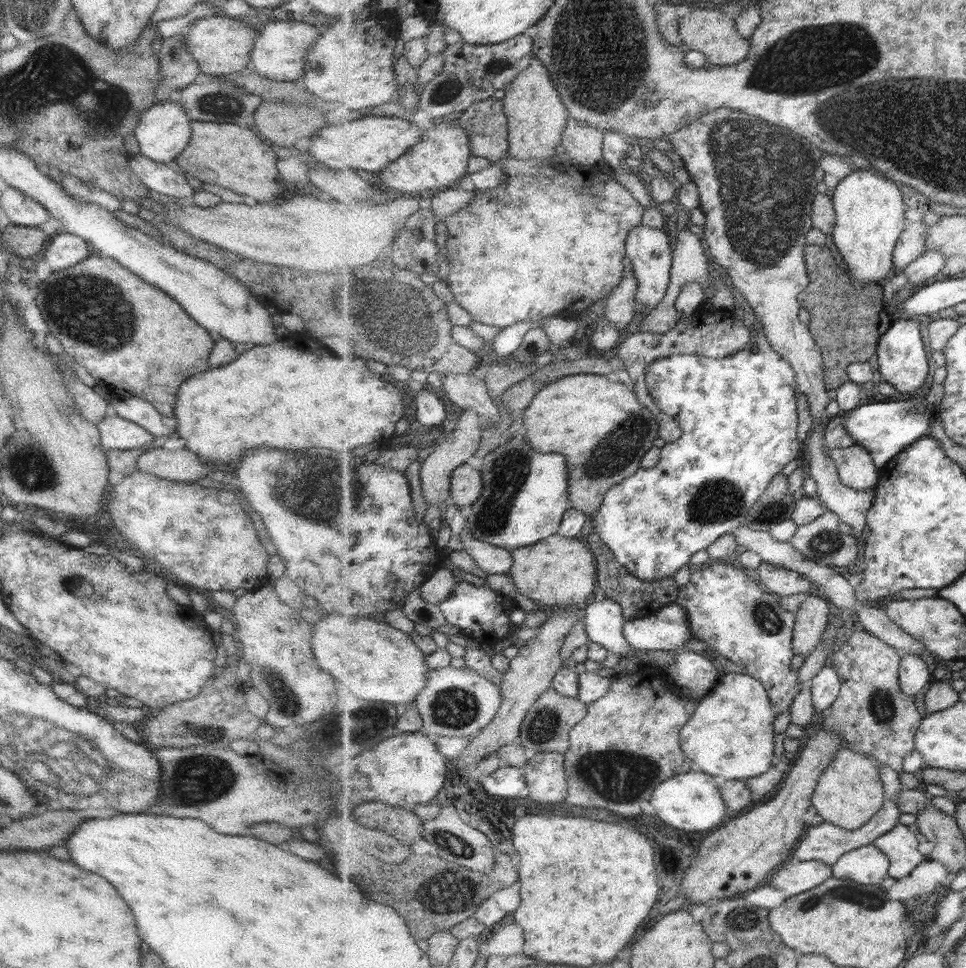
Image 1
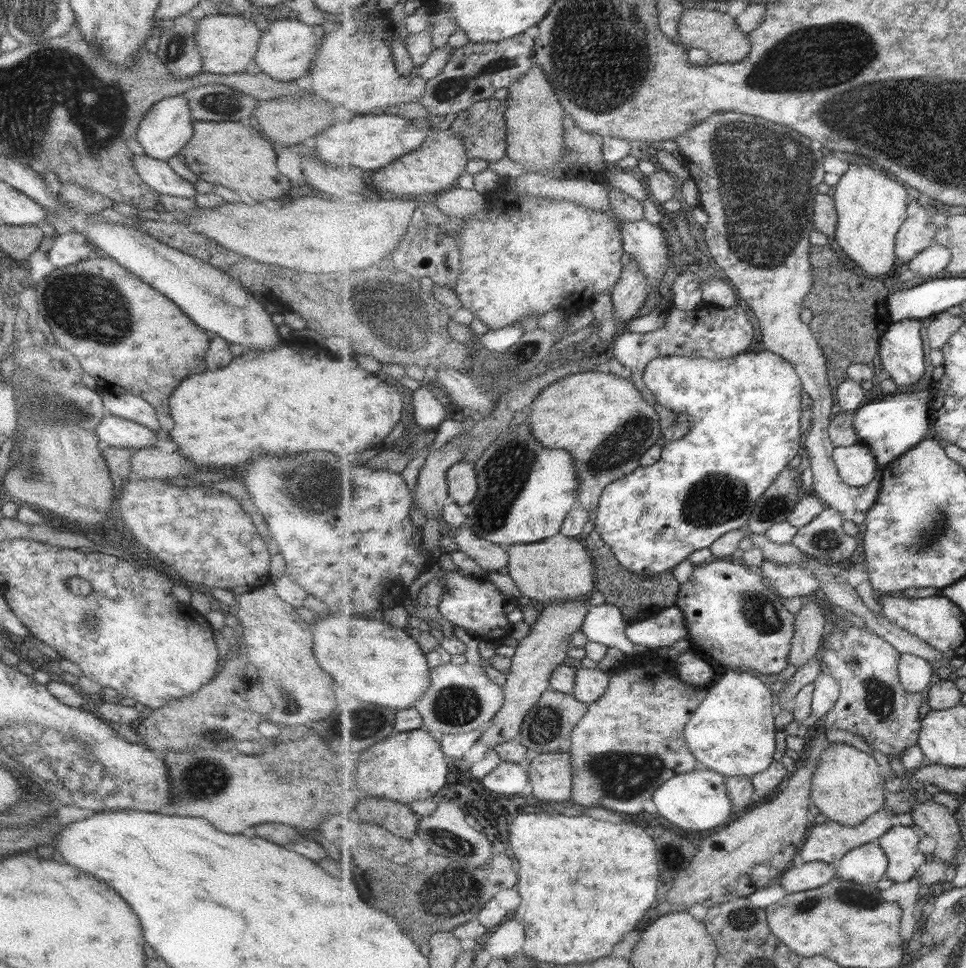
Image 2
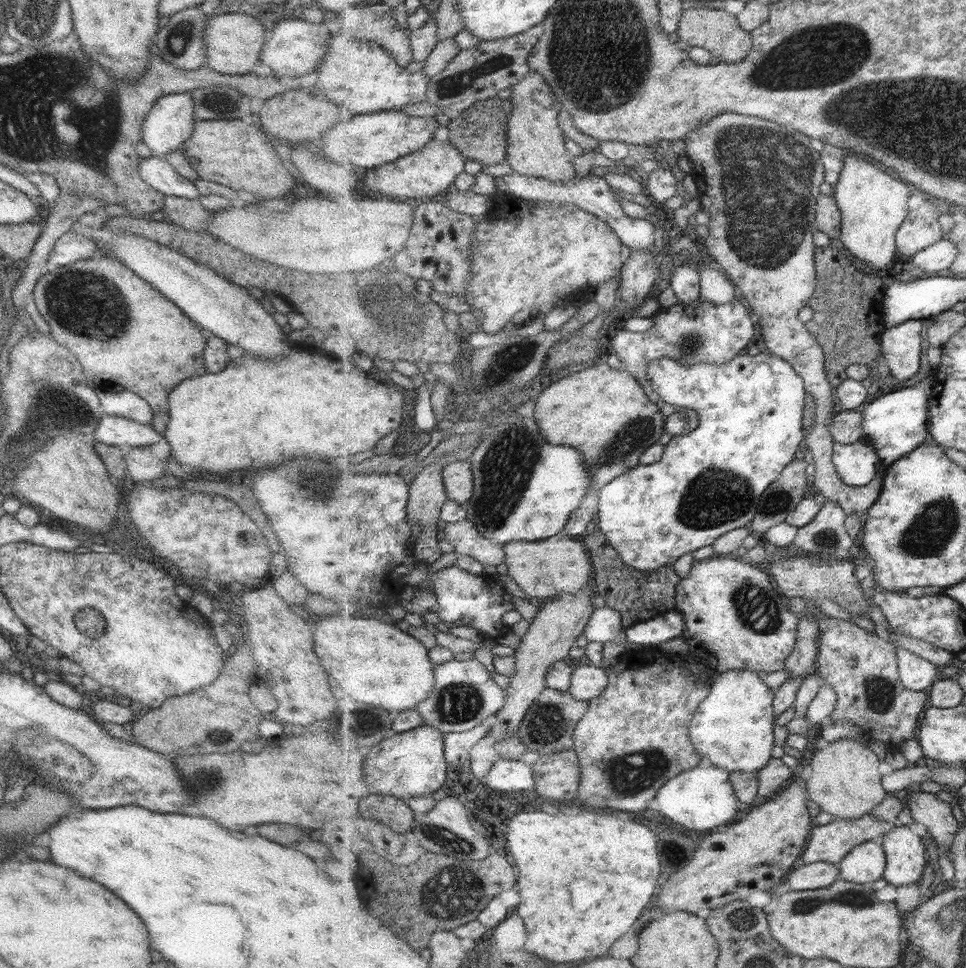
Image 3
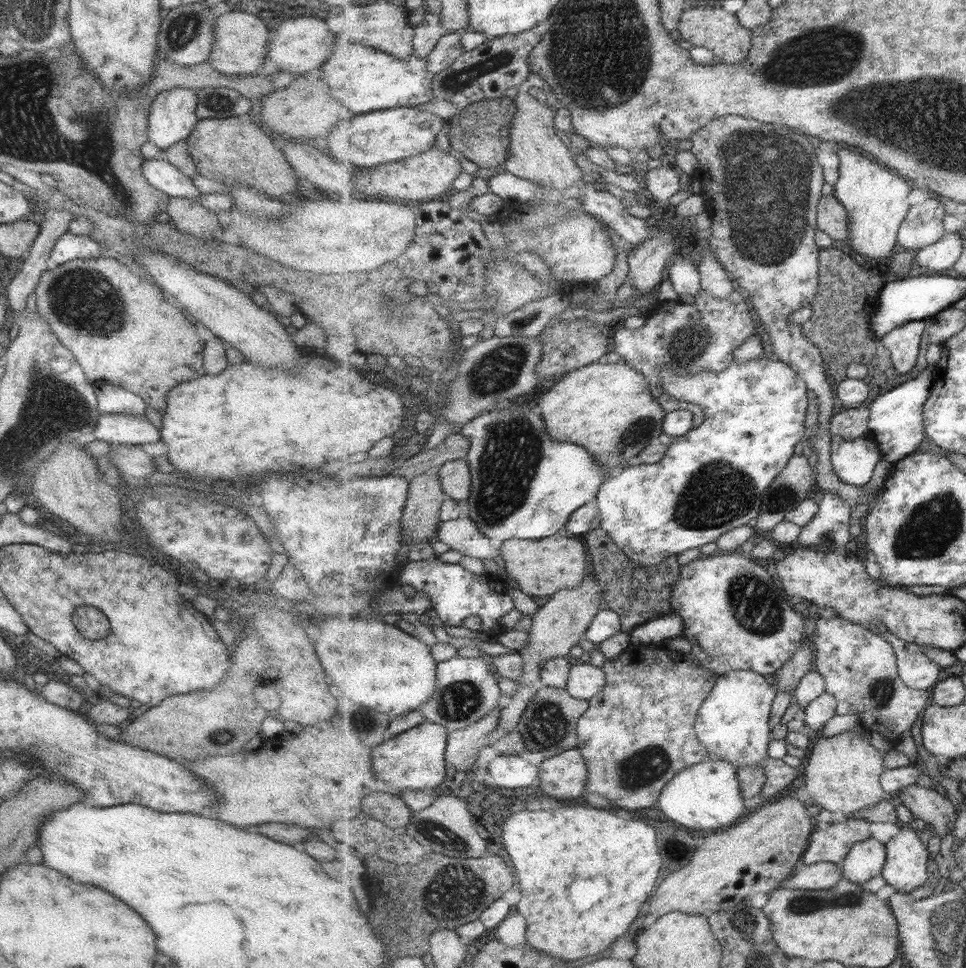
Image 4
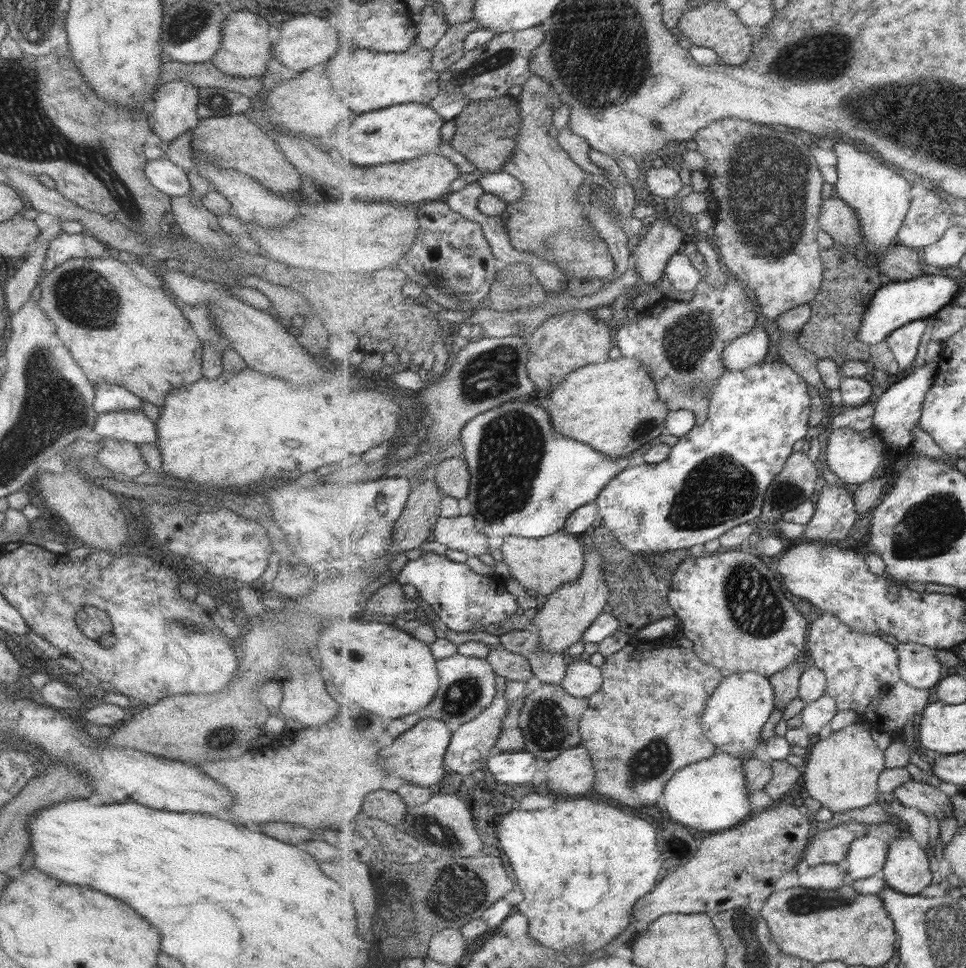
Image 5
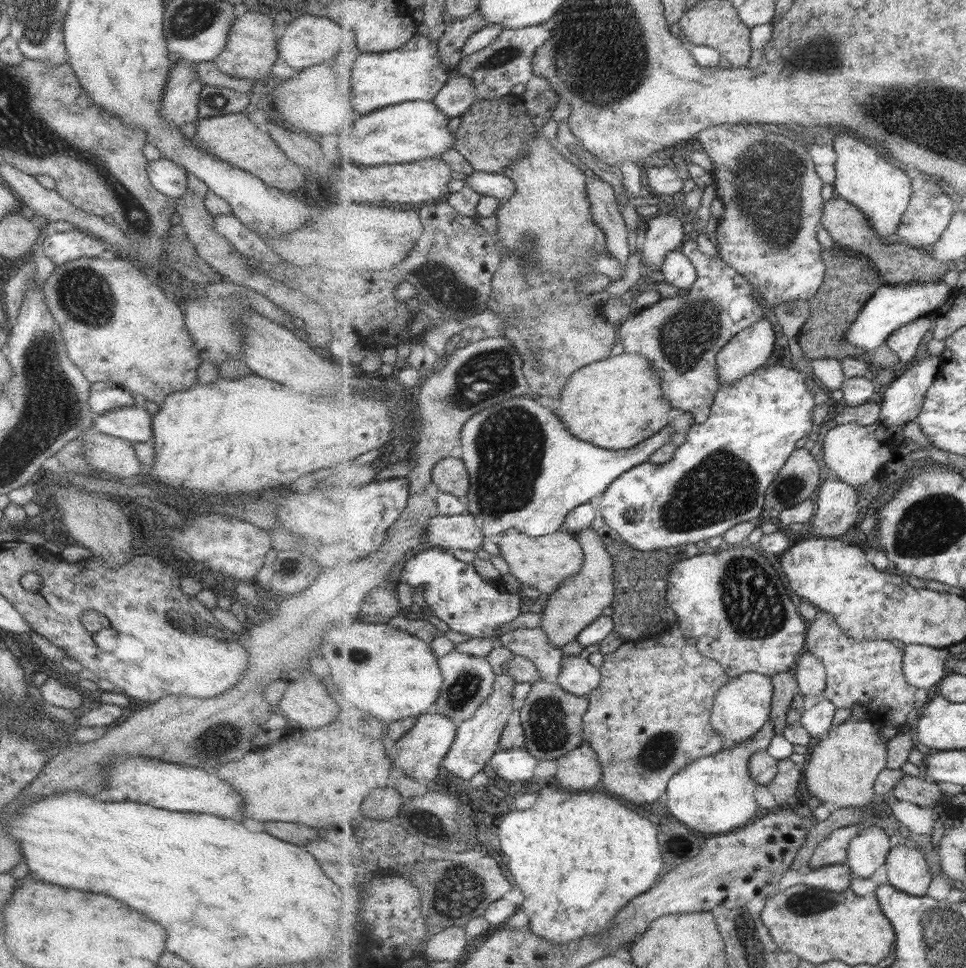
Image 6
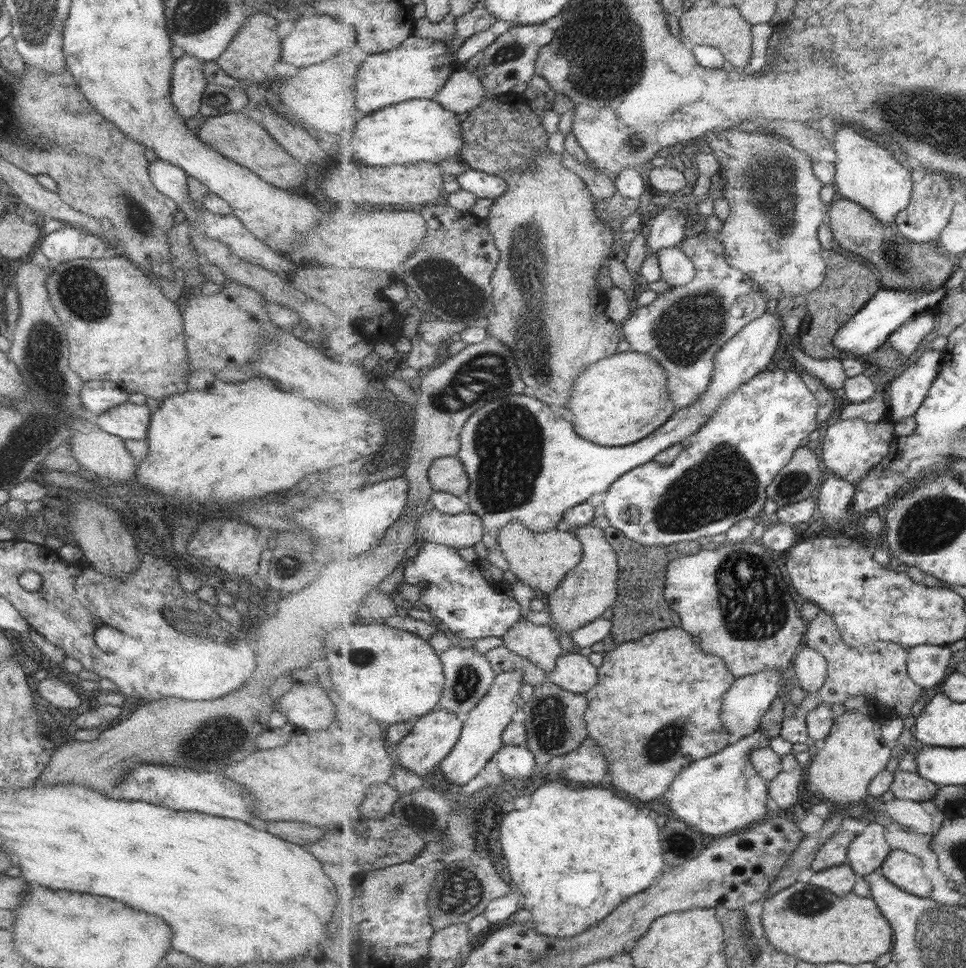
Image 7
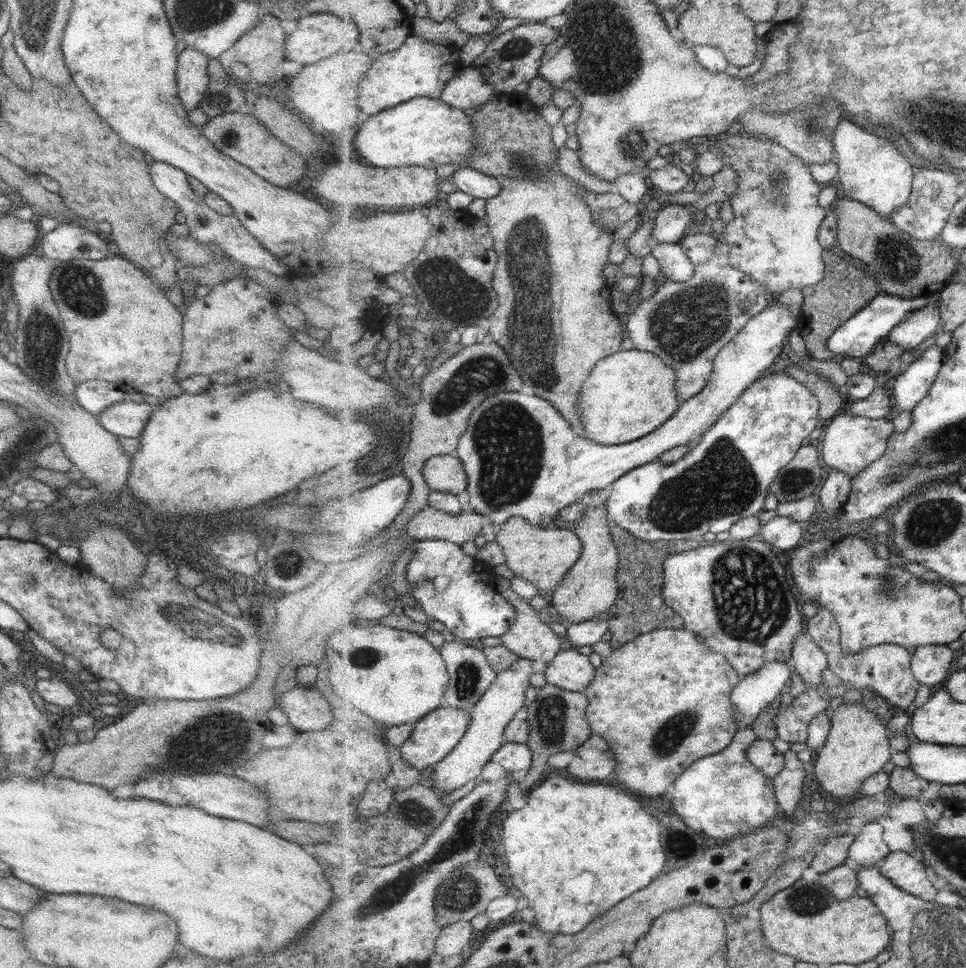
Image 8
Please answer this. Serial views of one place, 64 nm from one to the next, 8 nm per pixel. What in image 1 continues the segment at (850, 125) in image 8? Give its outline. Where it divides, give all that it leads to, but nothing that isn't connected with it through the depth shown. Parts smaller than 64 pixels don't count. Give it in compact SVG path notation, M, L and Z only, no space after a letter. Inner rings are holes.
M869 170L853 172L830 192L837 214L832 240L849 268L847 274L855 288L885 280L894 271L894 254L908 226L903 192L894 180L881 178Z

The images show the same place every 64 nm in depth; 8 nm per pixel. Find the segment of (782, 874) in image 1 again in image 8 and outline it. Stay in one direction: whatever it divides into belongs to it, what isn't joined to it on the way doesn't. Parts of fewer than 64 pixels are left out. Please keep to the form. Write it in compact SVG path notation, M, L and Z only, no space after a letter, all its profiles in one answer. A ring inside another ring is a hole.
M837 866L833 870L819 874L817 882L828 888L834 896L841 901L848 900L857 894L857 886L860 886L858 870L849 866Z

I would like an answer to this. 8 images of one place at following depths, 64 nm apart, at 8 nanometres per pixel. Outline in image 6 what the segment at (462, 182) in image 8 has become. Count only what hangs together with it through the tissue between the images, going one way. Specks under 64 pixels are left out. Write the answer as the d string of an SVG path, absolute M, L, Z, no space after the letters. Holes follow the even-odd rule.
M475 171L467 176L465 185L471 185L483 197L493 197L498 200L511 199L515 194L515 182L502 174L490 174Z

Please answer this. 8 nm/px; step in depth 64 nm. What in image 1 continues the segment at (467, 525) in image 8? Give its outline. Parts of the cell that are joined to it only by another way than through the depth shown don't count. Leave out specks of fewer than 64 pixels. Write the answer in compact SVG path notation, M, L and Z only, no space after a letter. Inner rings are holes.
M470 531L461 534L461 541L465 543L467 551L475 562L488 574L505 574L513 568L513 555L495 544L487 544L477 540Z

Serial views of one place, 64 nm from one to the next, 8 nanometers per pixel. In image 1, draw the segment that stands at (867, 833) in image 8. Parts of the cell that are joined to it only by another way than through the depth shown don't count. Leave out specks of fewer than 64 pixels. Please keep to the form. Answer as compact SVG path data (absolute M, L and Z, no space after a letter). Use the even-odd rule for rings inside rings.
M871 844L850 850L833 865L834 877L849 879L860 885L879 885L889 874L890 858Z

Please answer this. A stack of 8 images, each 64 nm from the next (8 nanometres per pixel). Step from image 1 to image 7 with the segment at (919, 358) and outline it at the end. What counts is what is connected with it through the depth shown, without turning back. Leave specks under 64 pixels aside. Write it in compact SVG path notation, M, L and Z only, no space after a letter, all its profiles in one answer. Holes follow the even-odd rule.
M933 308L925 310L925 312L921 312L921 314L905 322L898 331L893 332L887 344L891 346L894 352L898 351L909 358L911 354L915 354L915 350L925 340L925 336L936 330L936 324L935 310Z

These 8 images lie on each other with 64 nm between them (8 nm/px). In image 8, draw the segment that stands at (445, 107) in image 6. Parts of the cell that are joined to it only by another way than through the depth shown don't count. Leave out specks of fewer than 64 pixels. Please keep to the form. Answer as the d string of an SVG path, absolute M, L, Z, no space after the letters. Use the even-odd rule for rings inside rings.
M473 66L463 67L445 87L440 99L453 108L467 110L473 106L482 106L497 96L493 84L489 84L488 76Z

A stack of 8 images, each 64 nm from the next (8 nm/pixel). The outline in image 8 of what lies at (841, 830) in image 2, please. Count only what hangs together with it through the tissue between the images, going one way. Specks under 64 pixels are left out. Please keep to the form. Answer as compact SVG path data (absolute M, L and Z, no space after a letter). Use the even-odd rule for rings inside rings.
M847 832L833 839L829 839L816 853L815 860L812 862L812 868L818 873L826 873L837 866L845 864L849 858L849 851L853 842L858 836Z

